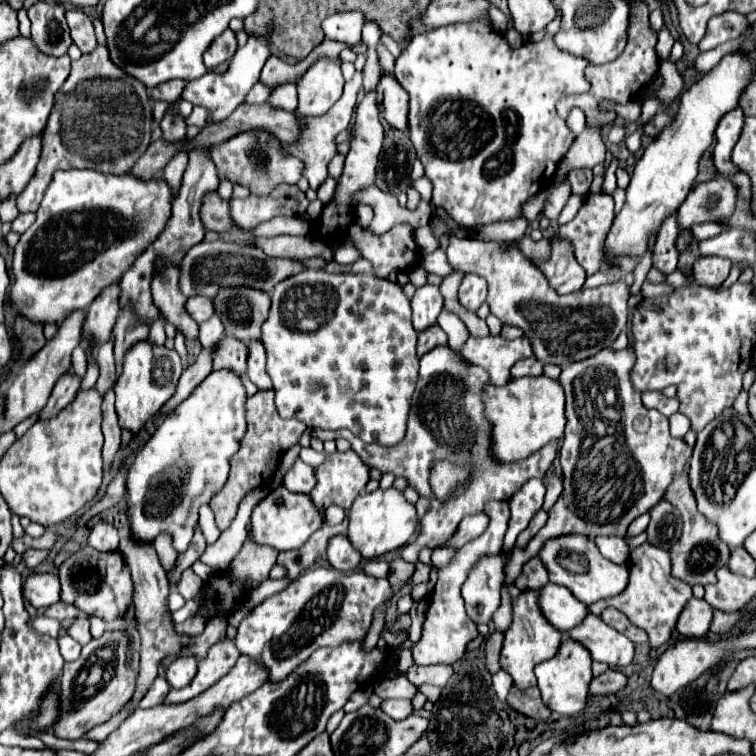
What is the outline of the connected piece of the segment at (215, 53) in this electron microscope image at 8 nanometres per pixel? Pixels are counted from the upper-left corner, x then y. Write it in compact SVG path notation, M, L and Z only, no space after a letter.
M231 29L223 31L213 43L211 47L205 51L205 67L211 71L217 65L221 65L223 61L229 61L233 57L233 53L237 51L237 39L235 33Z

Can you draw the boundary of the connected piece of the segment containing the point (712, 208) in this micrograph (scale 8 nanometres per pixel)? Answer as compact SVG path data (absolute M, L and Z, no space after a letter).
M715 177L707 183L695 185L683 205L679 207L677 221L681 229L689 229L691 225L703 221L717 221L721 217L729 217L735 209L737 189L731 181L723 177Z

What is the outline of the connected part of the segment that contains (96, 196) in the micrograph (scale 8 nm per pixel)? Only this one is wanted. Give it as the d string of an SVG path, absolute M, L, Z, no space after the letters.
M71 169L71 171L57 171L43 195L41 207L37 209L37 221L27 229L27 233L21 235L17 247L15 247L15 257L13 257L13 275L15 275L15 283L11 287L11 303L15 305L17 311L21 311L25 317L29 317L35 323L59 323L59 319L63 319L67 313L75 311L75 309L87 309L93 299L99 295L99 291L107 285L111 285L113 281L117 281L121 277L121 273L125 273L133 261L147 249L147 245L151 241L155 241L159 237L159 233L165 229L165 223L171 215L171 201L175 195L169 193L169 187L163 179L151 179L149 183L135 179L133 175L103 175L99 171L89 171L89 169Z

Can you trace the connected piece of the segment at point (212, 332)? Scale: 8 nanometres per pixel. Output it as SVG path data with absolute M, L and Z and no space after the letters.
M213 315L209 321L199 323L199 341L203 347L211 347L215 345L215 341L223 335L223 323L217 319L217 315Z

